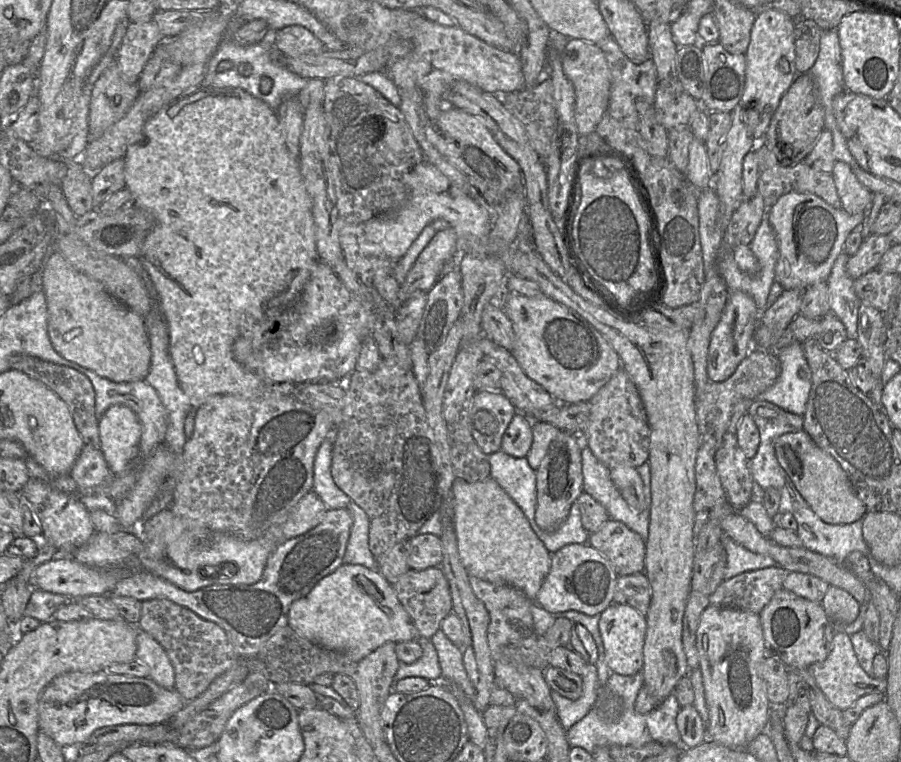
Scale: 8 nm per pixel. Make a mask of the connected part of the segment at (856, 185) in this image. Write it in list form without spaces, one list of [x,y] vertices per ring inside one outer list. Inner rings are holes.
[[[836,161],[831,172],[841,208],[849,214],[864,213],[872,193],[855,176],[845,162]]]

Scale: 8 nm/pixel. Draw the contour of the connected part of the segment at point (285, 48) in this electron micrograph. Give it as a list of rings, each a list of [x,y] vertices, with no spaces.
[[[290,25],[278,30],[275,33],[274,45],[277,51],[293,58],[326,50],[319,39],[299,25]]]

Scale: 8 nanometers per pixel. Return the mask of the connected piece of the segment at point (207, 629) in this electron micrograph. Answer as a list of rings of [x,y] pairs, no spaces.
[[[166,599],[143,601],[137,626],[150,634],[167,653],[175,675],[174,689],[186,703],[200,696],[216,677],[241,659],[236,655],[224,630],[217,624]]]

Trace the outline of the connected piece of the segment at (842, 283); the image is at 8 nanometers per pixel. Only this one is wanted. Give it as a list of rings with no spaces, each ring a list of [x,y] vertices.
[[[844,251],[838,255],[826,282],[830,311],[845,326],[847,338],[857,339],[858,312],[861,303],[854,292],[854,280],[847,272],[849,257]]]

